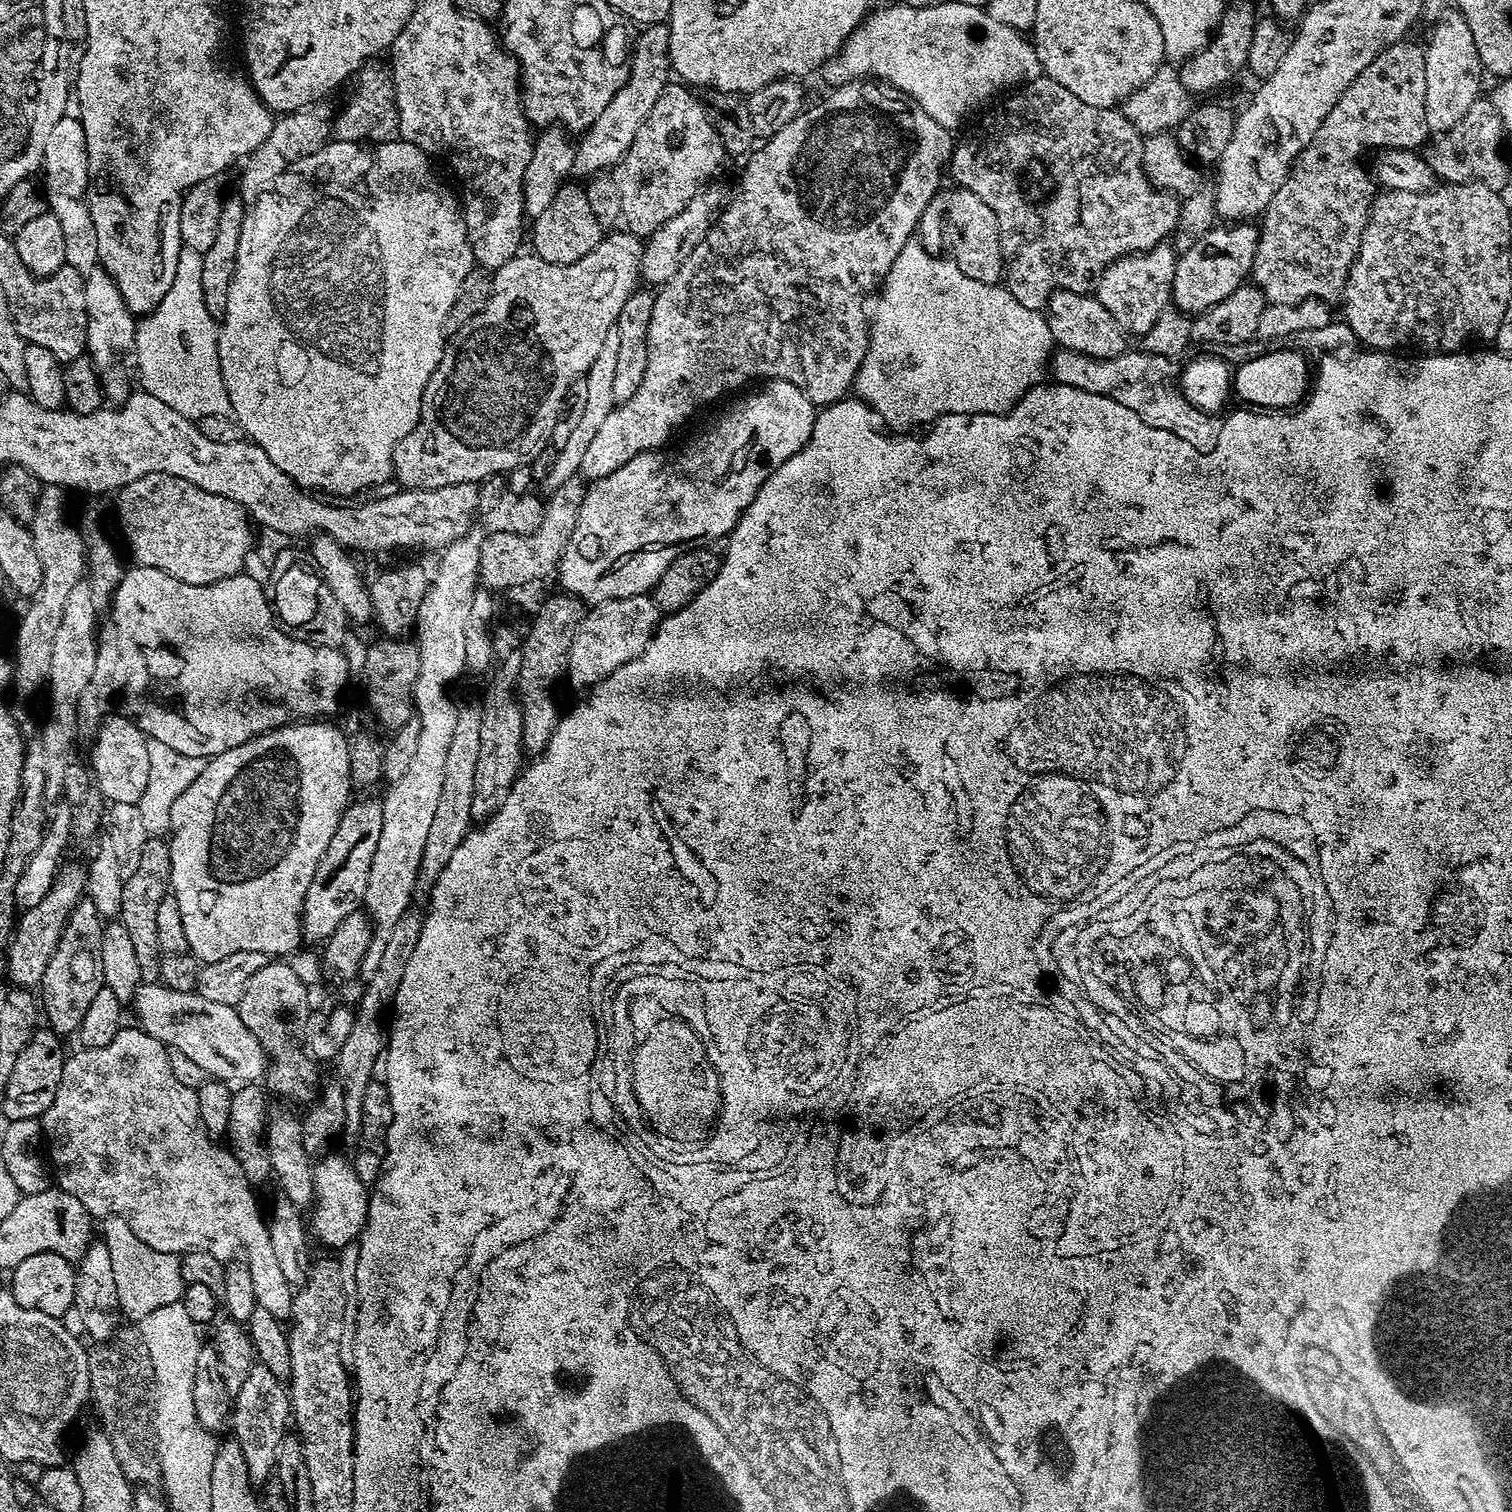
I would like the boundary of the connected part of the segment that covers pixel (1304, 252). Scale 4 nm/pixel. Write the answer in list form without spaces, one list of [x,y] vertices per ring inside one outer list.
[[[1408,43],[1391,44],[1378,58],[1374,58],[1374,62],[1370,62],[1370,66],[1366,66],[1366,70],[1362,70],[1362,74],[1358,74],[1358,78],[1354,78],[1354,82],[1344,91],[1340,101],[1330,110],[1330,114],[1326,114],[1326,118],[1322,122],[1322,126],[1318,126],[1314,138],[1300,151],[1298,158],[1292,163],[1292,171],[1282,182],[1278,194],[1274,194],[1274,198],[1268,203],[1268,209],[1262,213],[1262,219],[1258,224],[1260,240],[1256,244],[1256,257],[1252,263],[1250,280],[1255,287],[1260,289],[1269,305],[1295,306],[1305,302],[1329,302],[1328,300],[1334,299],[1335,296],[1337,299],[1343,293],[1344,284],[1348,281],[1348,272],[1352,268],[1352,263],[1356,261],[1356,255],[1360,253],[1362,234],[1368,225],[1368,214],[1372,211],[1372,202],[1378,192],[1369,169],[1367,172],[1360,165],[1360,155],[1370,151],[1371,148],[1376,148],[1375,150],[1391,150],[1393,148],[1416,150],[1419,149],[1418,146],[1424,139],[1429,139],[1430,133],[1426,122],[1426,62],[1423,51]]]

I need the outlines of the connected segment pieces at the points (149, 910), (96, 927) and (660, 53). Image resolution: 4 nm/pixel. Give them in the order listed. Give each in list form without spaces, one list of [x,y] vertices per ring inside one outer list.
[[[150,840],[147,843],[142,854],[141,868],[134,877],[124,882],[122,898],[123,905],[125,905],[124,914],[128,916],[126,917],[127,921],[133,925],[140,923],[143,930],[148,932],[148,936],[141,933],[134,935],[134,948],[138,955],[140,978],[145,984],[155,984],[161,979],[160,969],[163,962],[160,943],[156,939],[155,930],[157,912],[160,909],[160,905],[165,901],[170,888],[172,867],[170,866],[168,844],[160,842],[162,841]]]
[[[81,899],[76,909],[68,916],[66,926],[62,930],[62,938],[50,958],[50,966],[46,966],[46,974],[38,989],[42,1001],[42,1016],[47,1027],[57,1036],[68,1038],[68,1035],[79,1033],[82,1018],[90,1010],[90,1004],[104,988],[102,974],[102,934],[105,919],[95,909],[92,899]]]
[[[667,23],[650,24],[643,29],[641,36],[637,35],[630,57],[628,80],[614,94],[610,106],[598,114],[598,118],[588,127],[588,131],[579,137],[575,145],[575,171],[581,172],[584,178],[592,178],[615,169],[630,150],[638,130],[646,122],[650,110],[654,110],[654,102],[662,94],[662,90],[670,83],[672,59],[670,58],[670,38]]]

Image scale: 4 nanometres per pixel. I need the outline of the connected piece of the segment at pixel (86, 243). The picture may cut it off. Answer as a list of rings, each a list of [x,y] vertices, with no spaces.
[[[66,114],[60,120],[60,126],[50,132],[47,138],[46,150],[44,151],[44,162],[42,165],[44,175],[46,174],[46,188],[44,184],[44,196],[51,215],[58,218],[62,226],[63,236],[66,238],[66,266],[79,270],[81,274],[90,274],[95,271],[99,263],[97,254],[97,230],[94,228],[93,220],[90,218],[87,203],[87,189],[89,181],[88,152],[85,149],[84,129],[79,119],[72,114]]]

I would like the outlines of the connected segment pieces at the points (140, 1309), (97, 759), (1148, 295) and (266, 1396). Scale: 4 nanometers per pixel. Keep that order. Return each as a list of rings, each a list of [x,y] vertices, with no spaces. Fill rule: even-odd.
[[[117,1216],[107,1217],[104,1221],[103,1243],[110,1250],[111,1266],[114,1269],[114,1280],[118,1287],[121,1313],[136,1320],[143,1321],[159,1309],[179,1303],[183,1299],[186,1287],[186,1276],[182,1274],[181,1259],[147,1246],[126,1222]]]
[[[108,718],[101,723],[92,744],[92,772],[96,775],[95,787],[101,797],[112,804],[137,805],[146,791],[150,761],[148,737],[133,720]],[[116,719],[116,720],[112,720]]]
[[[1157,246],[1151,252],[1118,260],[1104,270],[1096,282],[1094,295],[1102,306],[1106,306],[1110,318],[1114,318],[1121,332],[1129,337],[1142,338],[1152,329],[1154,322],[1158,322],[1172,298],[1177,259],[1177,253],[1171,247]]]
[[[257,1363],[249,1372],[242,1390],[234,1396],[231,1405],[231,1427],[236,1427],[234,1439],[239,1442],[248,1463],[253,1483],[260,1484],[276,1468],[280,1460],[280,1447],[284,1444],[284,1435],[290,1432],[290,1392],[285,1381],[280,1380],[266,1370],[266,1366]]]

